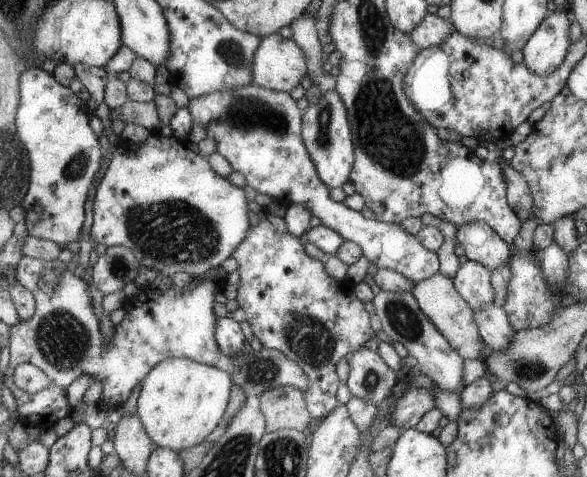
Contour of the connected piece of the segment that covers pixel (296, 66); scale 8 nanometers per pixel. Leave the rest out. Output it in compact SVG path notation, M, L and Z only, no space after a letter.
M279 33L264 36L261 40L262 42L255 49L253 64L251 64L252 84L274 91L289 92L293 86L297 86L297 82L300 82L301 76L305 74L307 60L303 56L303 50L293 39L285 39Z

